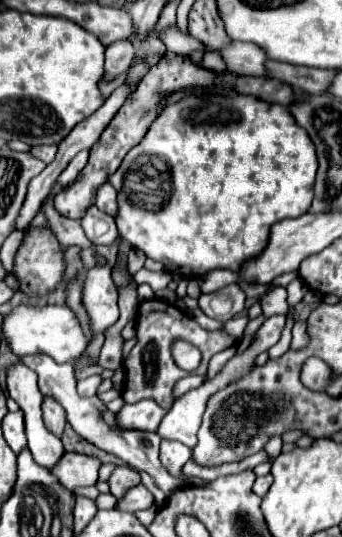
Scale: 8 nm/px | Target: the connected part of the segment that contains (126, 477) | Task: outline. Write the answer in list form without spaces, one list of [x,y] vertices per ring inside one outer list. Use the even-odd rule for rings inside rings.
[[[127,465],[117,467],[117,469],[113,471],[113,475],[109,477],[111,493],[113,493],[117,499],[121,499],[121,497],[125,495],[125,491],[127,491],[127,489],[131,489],[131,487],[135,487],[135,485],[139,485],[139,483],[141,483],[139,473],[137,473],[135,469],[127,467]]]

